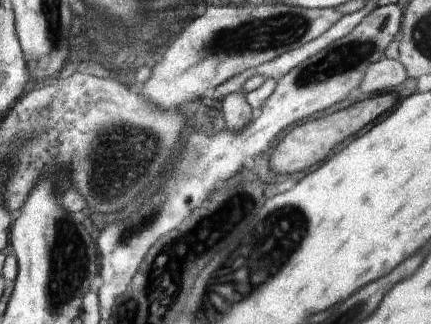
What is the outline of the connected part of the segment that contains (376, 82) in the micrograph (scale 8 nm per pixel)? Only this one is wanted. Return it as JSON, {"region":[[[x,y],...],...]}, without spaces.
{"region":[[[382,57],[380,61],[368,65],[362,83],[358,88],[360,97],[374,97],[380,93],[388,93],[406,81],[408,75],[406,68],[399,62]]]}

